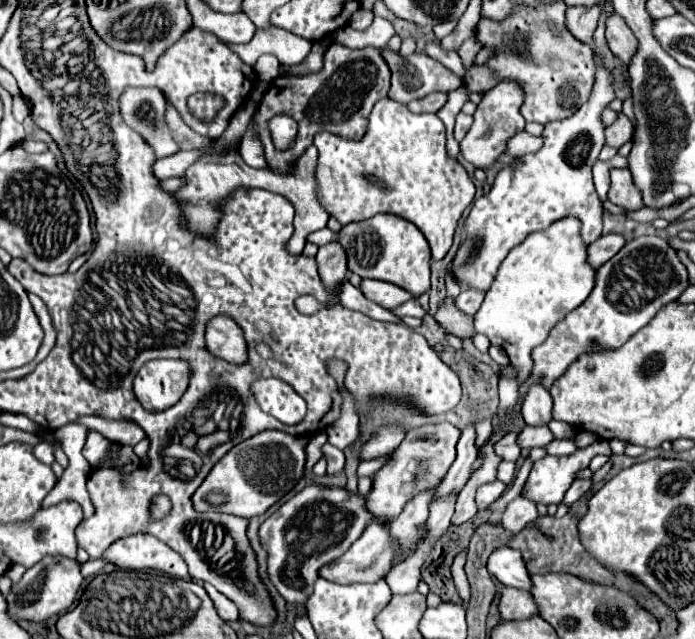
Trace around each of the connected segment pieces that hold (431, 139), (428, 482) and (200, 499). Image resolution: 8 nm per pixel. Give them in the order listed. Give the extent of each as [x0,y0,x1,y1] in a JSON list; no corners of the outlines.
[[313,97,475,261],[365,423,461,525],[191,431,308,517]]

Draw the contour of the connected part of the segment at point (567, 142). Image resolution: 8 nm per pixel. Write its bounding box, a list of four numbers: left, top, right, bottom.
[451,51,615,289]

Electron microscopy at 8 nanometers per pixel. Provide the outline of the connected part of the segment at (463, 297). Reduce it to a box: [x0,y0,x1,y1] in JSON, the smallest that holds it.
[457,287,485,315]

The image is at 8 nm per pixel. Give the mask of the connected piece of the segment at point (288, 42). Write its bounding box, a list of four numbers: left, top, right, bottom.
[231,29,313,65]

